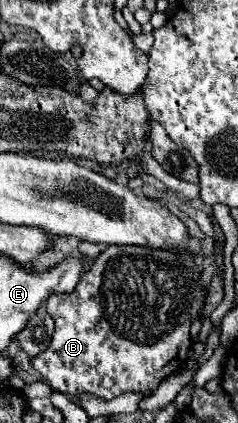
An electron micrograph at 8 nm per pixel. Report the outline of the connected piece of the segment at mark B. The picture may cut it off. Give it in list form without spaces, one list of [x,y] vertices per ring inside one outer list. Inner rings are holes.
[[[107,246],[81,274],[73,292],[47,298],[45,308],[55,320],[55,332],[47,350],[31,360],[33,368],[53,390],[69,396],[91,392],[103,400],[113,400],[123,392],[153,392],[163,378],[175,368],[181,370],[187,362],[189,326],[191,320],[199,318],[207,298],[207,288],[199,286],[199,276],[201,268],[191,254],[145,250],[141,246]]]

